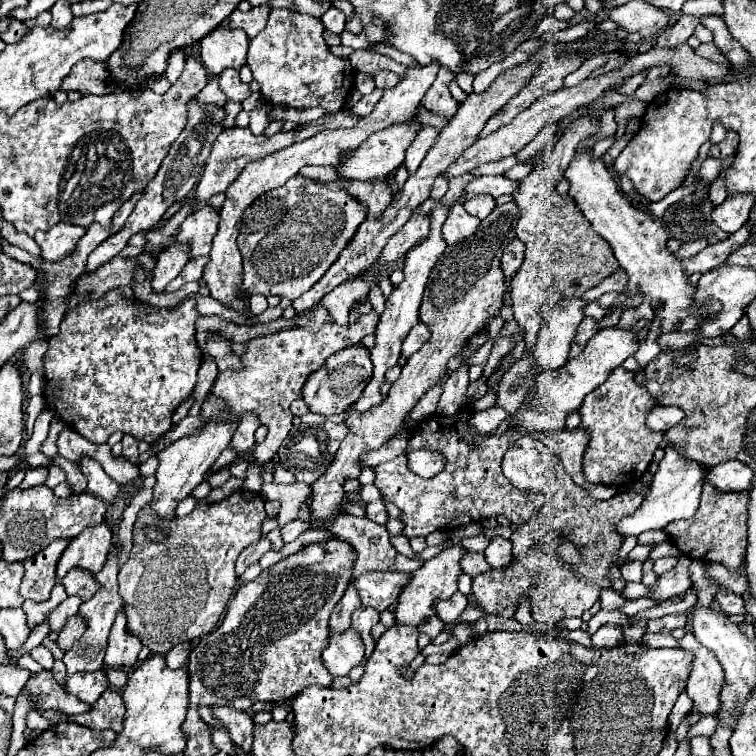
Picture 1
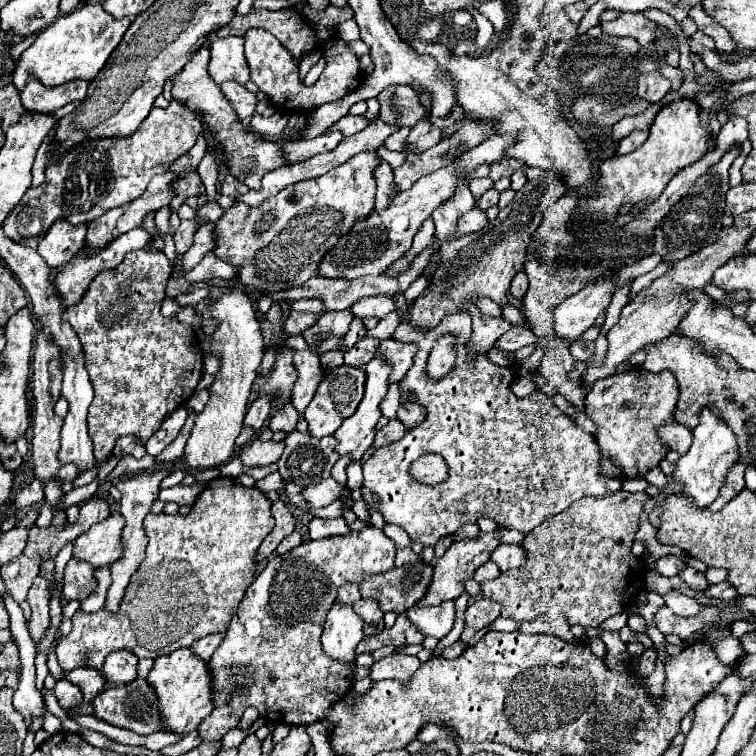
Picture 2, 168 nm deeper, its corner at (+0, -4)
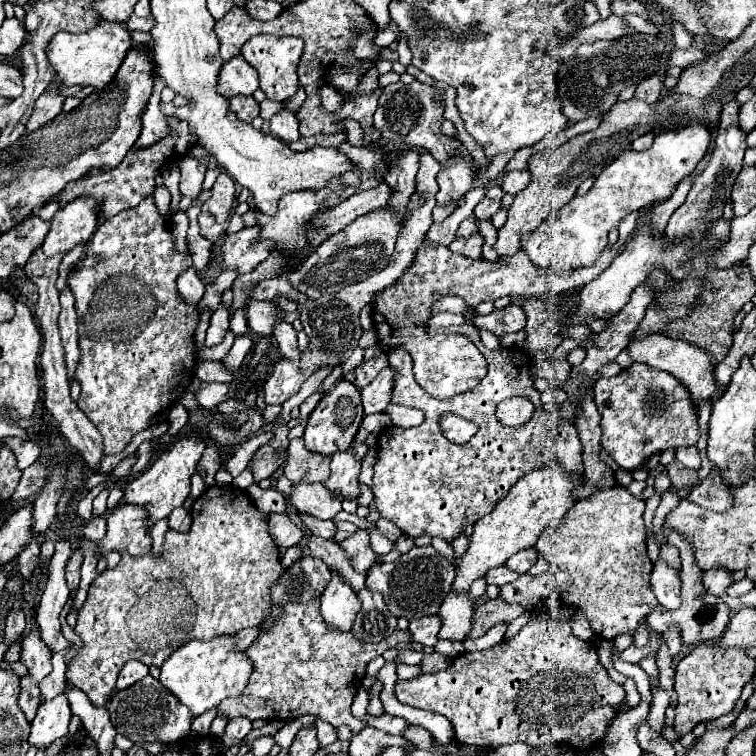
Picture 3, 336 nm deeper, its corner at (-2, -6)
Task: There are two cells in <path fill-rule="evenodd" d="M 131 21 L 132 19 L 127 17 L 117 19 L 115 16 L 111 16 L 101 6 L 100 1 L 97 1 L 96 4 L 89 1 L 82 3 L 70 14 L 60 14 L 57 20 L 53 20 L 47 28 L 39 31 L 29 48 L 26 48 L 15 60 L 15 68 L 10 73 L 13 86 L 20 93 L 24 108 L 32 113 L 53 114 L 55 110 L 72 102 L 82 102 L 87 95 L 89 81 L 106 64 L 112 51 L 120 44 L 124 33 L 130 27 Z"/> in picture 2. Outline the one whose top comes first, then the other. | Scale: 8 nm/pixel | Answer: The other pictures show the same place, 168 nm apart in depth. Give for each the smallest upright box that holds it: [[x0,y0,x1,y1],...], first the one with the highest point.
[[10,1,132,93],[20,76,89,114]]

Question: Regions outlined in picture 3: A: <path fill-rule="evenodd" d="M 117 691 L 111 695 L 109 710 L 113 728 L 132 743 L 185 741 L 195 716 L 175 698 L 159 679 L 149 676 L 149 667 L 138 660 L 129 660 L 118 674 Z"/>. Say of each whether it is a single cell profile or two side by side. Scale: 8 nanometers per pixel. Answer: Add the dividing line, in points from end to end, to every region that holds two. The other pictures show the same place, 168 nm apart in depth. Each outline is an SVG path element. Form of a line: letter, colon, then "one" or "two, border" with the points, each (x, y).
A: two, border (148, 675), (128, 687), (117, 690)

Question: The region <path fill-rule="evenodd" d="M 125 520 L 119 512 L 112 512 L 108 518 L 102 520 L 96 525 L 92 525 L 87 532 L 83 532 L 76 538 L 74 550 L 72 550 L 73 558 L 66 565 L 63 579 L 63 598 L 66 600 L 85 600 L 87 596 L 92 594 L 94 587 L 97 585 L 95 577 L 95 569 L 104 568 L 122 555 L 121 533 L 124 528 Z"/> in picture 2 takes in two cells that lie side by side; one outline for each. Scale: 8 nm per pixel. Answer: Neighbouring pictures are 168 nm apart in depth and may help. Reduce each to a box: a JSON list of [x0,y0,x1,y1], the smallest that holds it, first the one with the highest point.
[[72,512,124,569],[63,558,97,600]]

